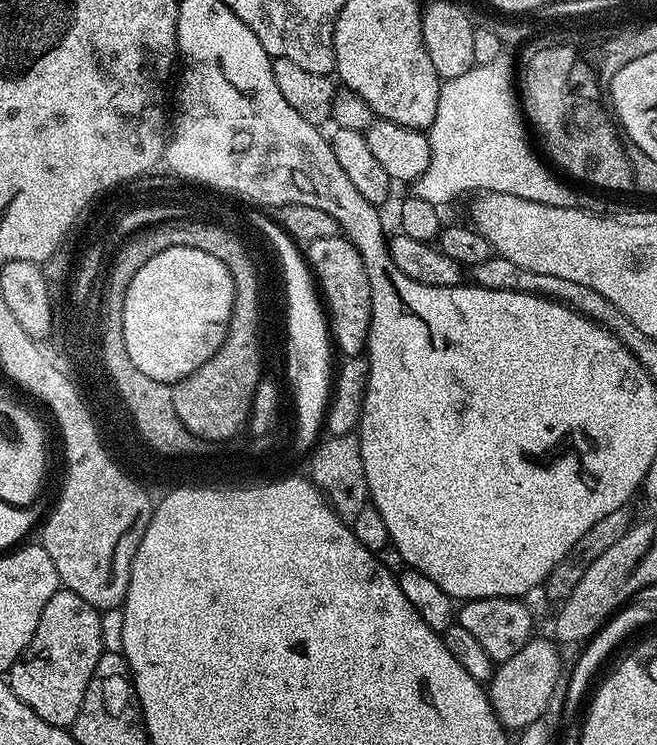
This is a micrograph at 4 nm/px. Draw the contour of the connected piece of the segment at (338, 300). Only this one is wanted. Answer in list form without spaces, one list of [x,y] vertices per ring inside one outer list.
[[[343,235],[334,238],[318,238],[318,242],[310,242],[306,246],[306,259],[312,270],[312,275],[318,285],[319,295],[322,297],[323,307],[326,309],[326,319],[330,339],[337,353],[341,357],[364,356],[368,347],[368,327],[372,317],[372,295],[368,285],[366,266],[360,257],[360,251],[356,249],[351,239]]]

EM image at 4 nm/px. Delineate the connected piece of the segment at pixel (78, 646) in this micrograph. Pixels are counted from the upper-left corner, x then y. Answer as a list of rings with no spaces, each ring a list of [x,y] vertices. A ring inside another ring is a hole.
[[[61,587],[54,598],[46,602],[46,610],[42,610],[42,618],[38,618],[38,630],[34,630],[30,646],[7,672],[6,679],[14,694],[26,702],[42,722],[71,729],[74,718],[78,718],[94,666],[98,666],[98,658],[105,652],[100,617],[101,613],[92,608],[90,602]]]

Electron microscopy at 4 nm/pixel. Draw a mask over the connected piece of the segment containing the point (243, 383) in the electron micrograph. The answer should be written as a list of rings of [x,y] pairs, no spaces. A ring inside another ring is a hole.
[[[225,340],[205,364],[194,370],[194,374],[171,385],[173,406],[181,426],[190,427],[201,436],[225,437],[234,431],[243,433],[249,427],[252,399],[262,381],[262,356],[222,356],[221,348],[228,348]]]

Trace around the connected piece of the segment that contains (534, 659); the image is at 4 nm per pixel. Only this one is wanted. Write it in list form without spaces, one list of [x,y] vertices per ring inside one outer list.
[[[551,639],[549,640],[528,640],[526,646],[522,646],[522,650],[514,654],[514,658],[503,661],[495,669],[492,679],[486,684],[488,701],[492,703],[494,714],[505,729],[524,729],[548,712],[548,703],[551,702],[552,695],[556,692],[556,683],[560,680],[559,650],[561,651]]]

